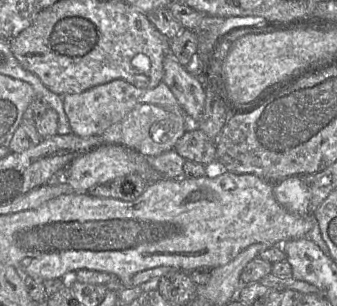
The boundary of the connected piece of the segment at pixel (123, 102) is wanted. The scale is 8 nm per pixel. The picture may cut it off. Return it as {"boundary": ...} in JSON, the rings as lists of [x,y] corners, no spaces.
{"boundary":[[[116,79],[81,93],[64,95],[62,99],[71,131],[79,137],[101,135],[110,126],[120,122],[137,105],[144,103],[158,105],[172,113],[184,113],[173,92],[163,81],[155,88],[142,89],[123,79]]]}

